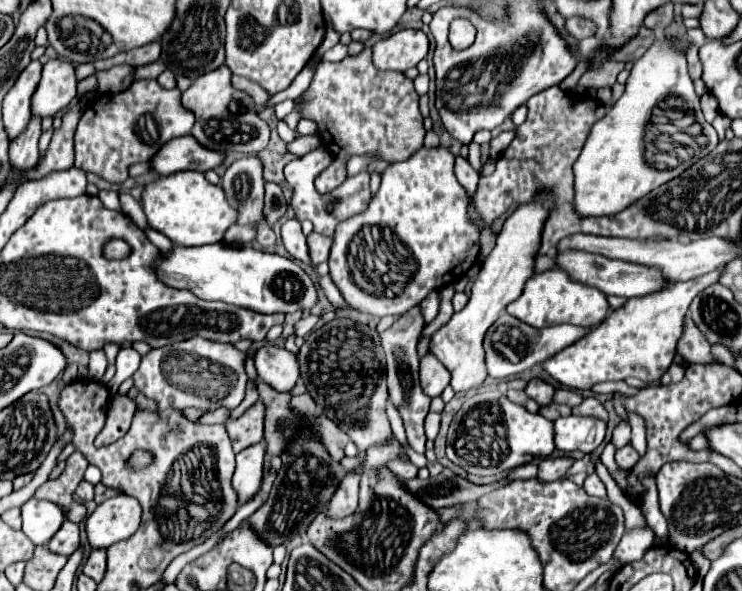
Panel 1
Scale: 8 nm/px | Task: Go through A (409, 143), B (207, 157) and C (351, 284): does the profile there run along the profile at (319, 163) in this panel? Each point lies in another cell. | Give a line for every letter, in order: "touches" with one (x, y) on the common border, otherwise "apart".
A: touches (324, 170)
B: apart
C: touches (351, 216)

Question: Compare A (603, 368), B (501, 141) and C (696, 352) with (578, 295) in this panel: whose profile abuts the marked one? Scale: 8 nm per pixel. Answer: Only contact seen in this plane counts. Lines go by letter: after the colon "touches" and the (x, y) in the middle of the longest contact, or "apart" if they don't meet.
A: touches (601, 321)
B: apart
C: apart

